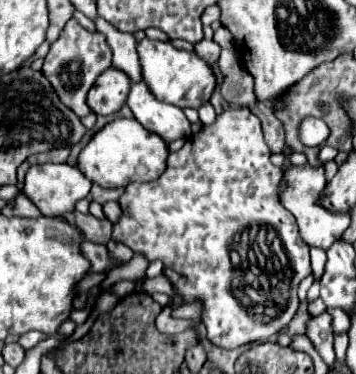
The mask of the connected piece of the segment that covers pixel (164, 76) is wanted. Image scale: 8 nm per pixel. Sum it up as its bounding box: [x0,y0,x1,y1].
[136,38,216,108]

